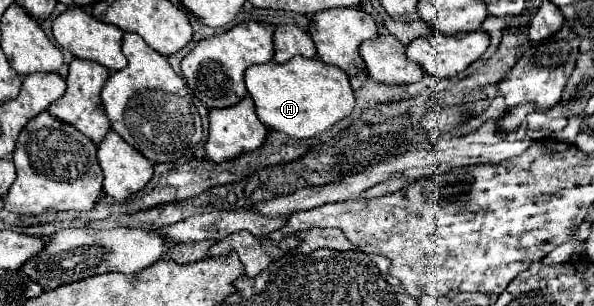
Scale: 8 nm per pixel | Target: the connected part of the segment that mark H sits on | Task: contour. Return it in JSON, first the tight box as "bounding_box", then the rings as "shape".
{"bounding_box":[245,57,355,139],"shape":[[[293,57],[281,65],[273,61],[251,65],[245,71],[245,83],[255,101],[259,121],[267,129],[281,131],[293,139],[307,139],[323,133],[343,117],[351,115],[355,105],[355,95],[347,73],[319,59]]]}

